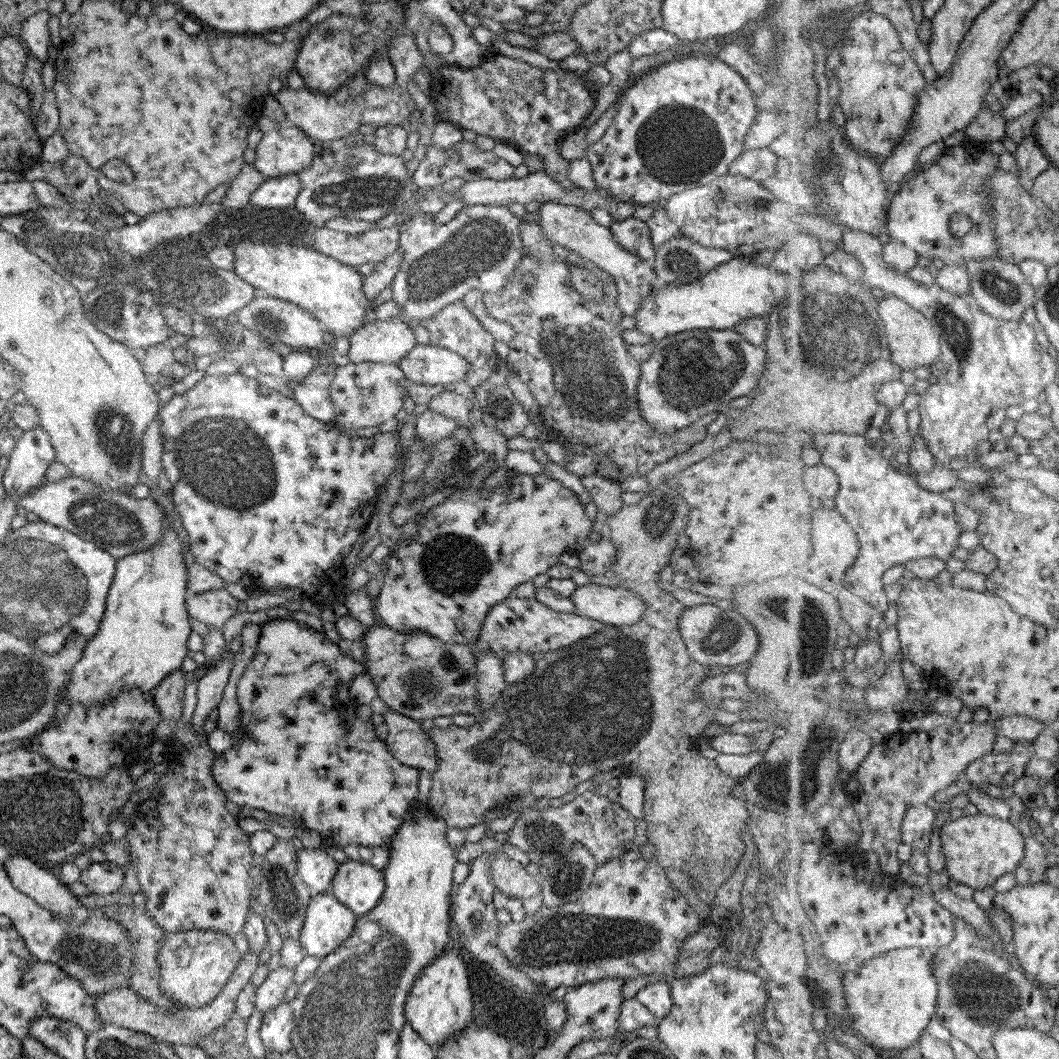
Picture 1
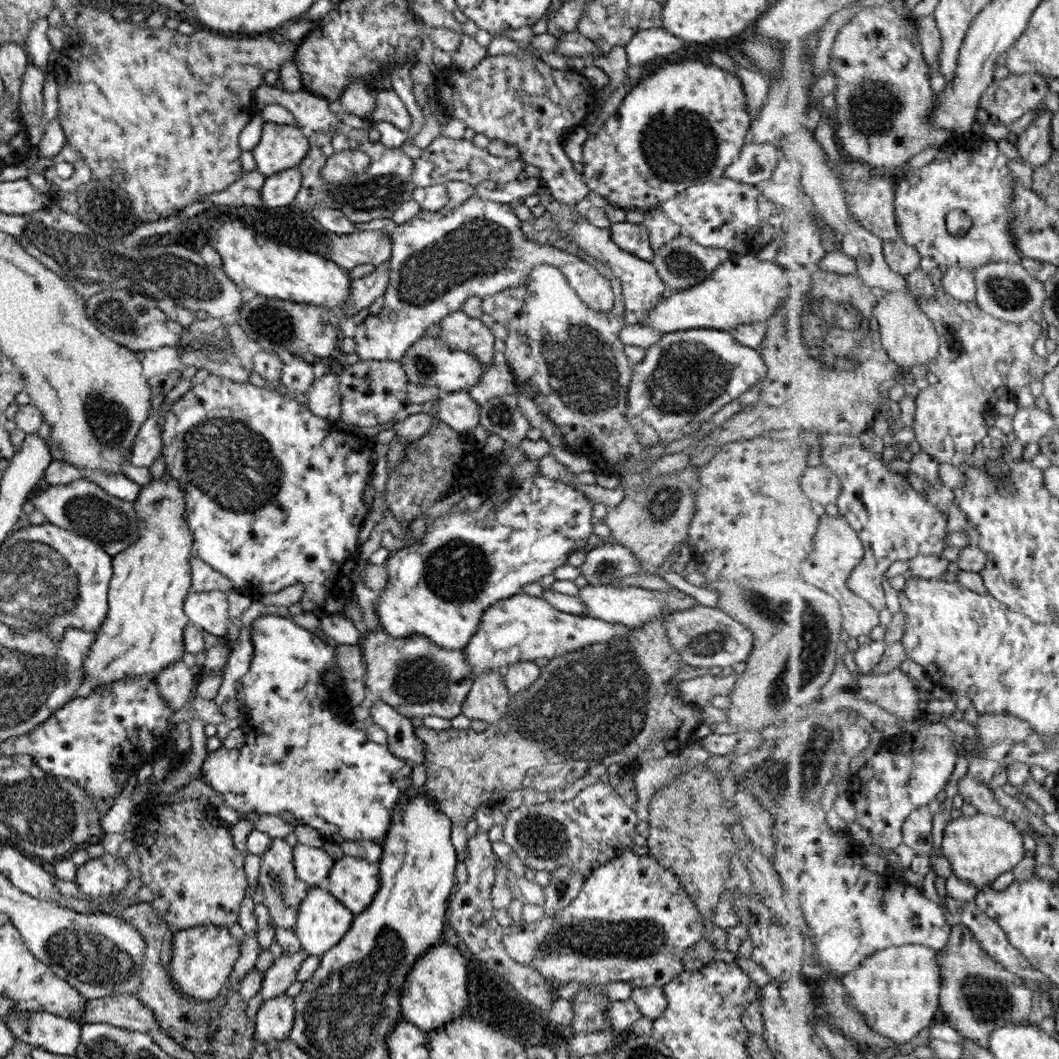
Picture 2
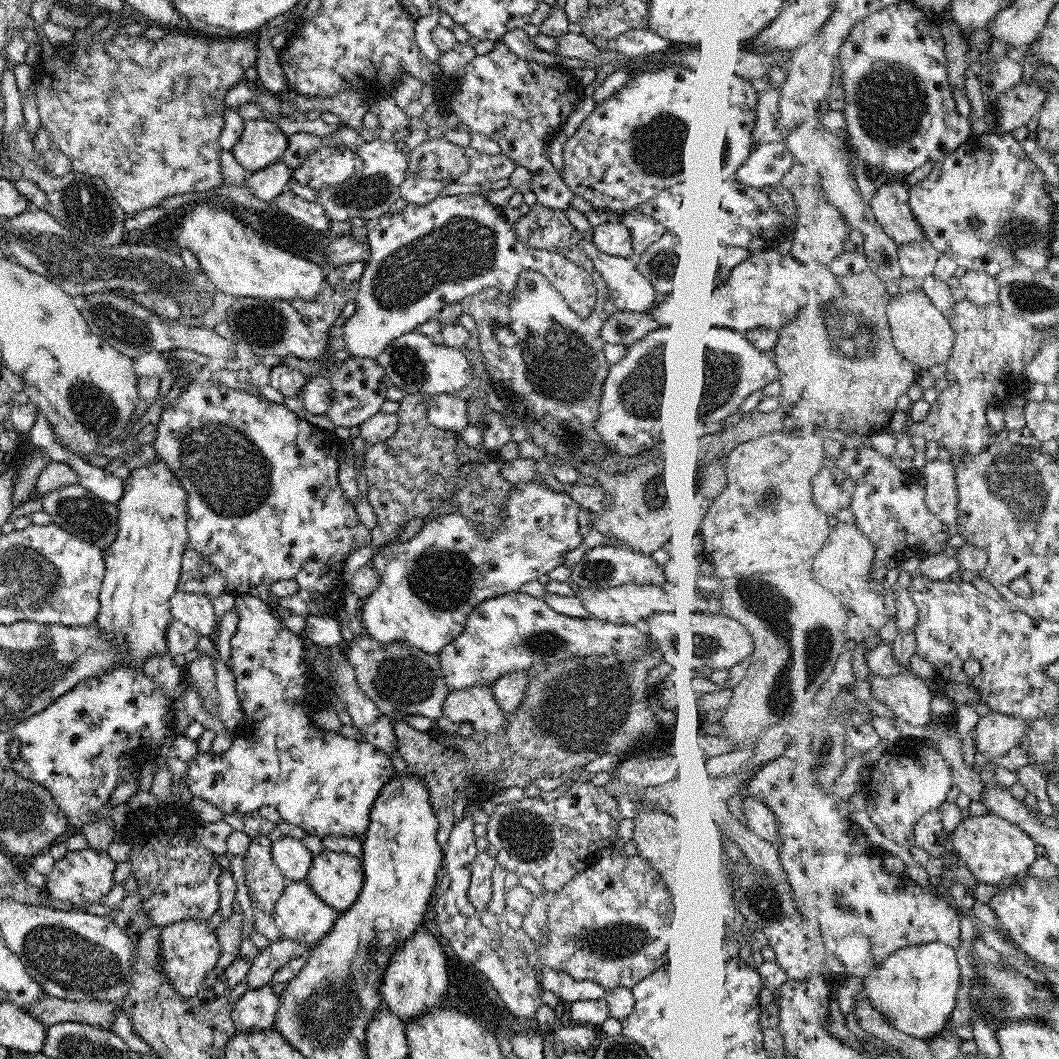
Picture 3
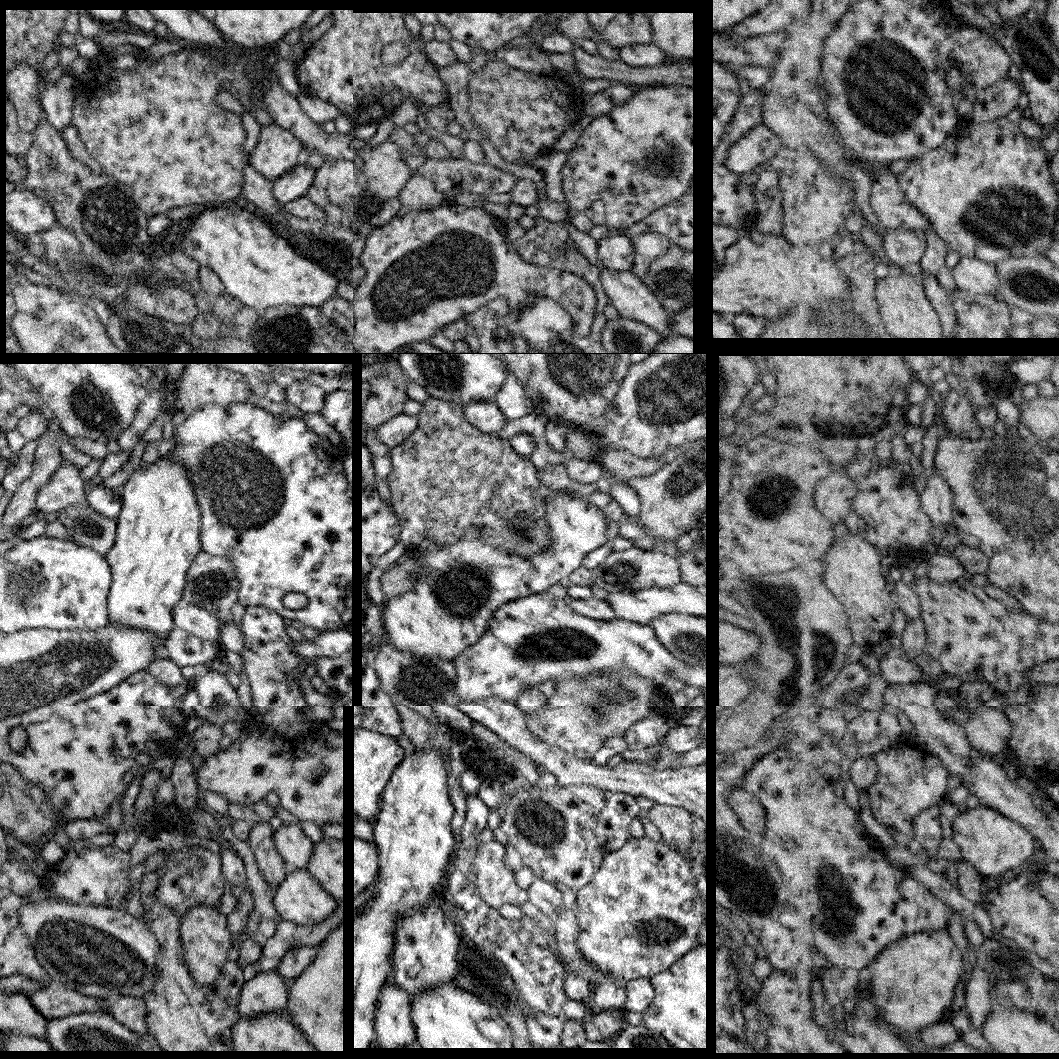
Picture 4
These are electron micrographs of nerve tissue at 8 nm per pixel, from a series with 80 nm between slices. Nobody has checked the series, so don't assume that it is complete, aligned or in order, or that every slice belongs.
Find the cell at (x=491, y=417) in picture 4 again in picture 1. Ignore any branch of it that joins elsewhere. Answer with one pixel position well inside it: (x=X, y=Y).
(x=451, y=405)

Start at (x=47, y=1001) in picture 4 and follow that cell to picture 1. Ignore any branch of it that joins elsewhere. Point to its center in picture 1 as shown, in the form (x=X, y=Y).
(x=122, y=1008)

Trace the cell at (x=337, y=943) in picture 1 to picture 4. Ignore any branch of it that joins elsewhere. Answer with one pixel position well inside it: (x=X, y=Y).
(x=300, y=899)

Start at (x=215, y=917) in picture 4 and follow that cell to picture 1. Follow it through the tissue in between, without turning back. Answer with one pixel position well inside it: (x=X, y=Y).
(x=194, y=967)

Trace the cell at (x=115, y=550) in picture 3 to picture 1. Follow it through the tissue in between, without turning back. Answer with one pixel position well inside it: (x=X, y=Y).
(x=143, y=636)

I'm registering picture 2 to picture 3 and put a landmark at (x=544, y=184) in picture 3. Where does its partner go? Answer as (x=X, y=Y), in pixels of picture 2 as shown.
(x=558, y=184)

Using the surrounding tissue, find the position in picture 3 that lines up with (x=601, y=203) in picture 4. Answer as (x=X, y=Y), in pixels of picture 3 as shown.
(x=600, y=190)

